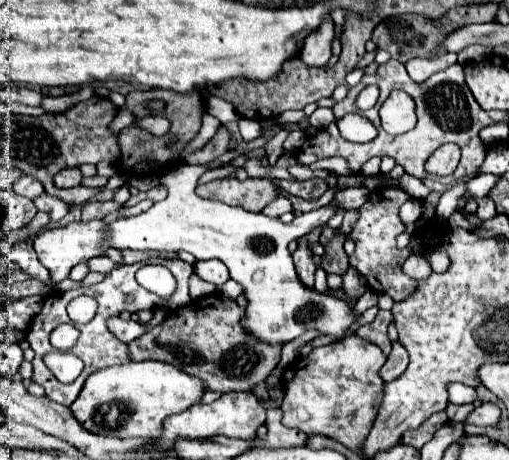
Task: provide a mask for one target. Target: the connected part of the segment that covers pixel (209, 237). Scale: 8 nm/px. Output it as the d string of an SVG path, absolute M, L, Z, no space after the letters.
M171 165L163 169L159 179L169 189L169 195L145 213L119 217L111 223L101 221L99 227L103 237L107 237L105 245L101 247L117 251L187 251L195 259L223 261L231 273L231 279L245 287L245 295L249 299L247 315L241 325L263 343L287 343L309 329L317 329L323 335L343 337L351 323L357 321L357 317L351 313L351 305L335 295L301 287L291 253L287 249L293 239L311 233L315 227L325 227L327 221L341 209L341 205L331 201L321 209L297 215L293 223L283 223L261 213L245 211L243 207L201 199L195 193L195 181L199 181L207 169L209 167L205 165Z

